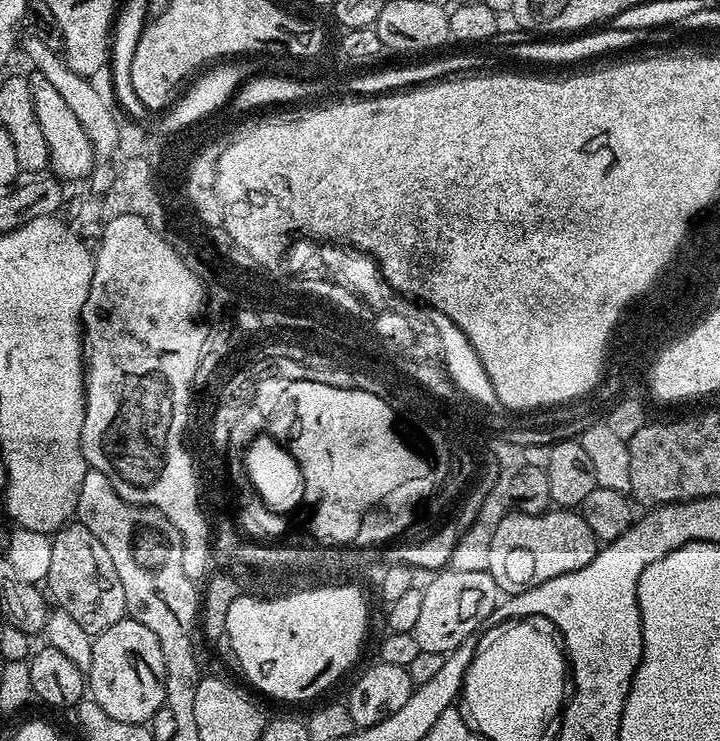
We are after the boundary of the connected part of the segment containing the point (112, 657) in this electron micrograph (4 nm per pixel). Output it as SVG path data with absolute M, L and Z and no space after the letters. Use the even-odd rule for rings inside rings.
M125 618L114 622L114 626L110 626L110 630L106 630L101 636L95 637L92 641L93 661L86 673L86 688L90 693L91 699L98 702L98 706L102 706L102 710L106 710L106 714L110 714L110 718L118 718L118 722L134 722L135 724L148 724L152 716L160 708L165 707L164 695L166 694L166 666L162 658L162 646L158 642L158 638L154 638L154 633L147 626L142 626L142 622L131 618Z

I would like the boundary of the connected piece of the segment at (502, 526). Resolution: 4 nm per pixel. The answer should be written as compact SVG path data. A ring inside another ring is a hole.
M557 507L542 514L526 514L515 510L509 513L509 516L495 521L490 542L490 566L487 571L500 587L501 593L525 592L534 586L542 586L542 582L550 582L550 578L558 578L560 574L582 570L582 566L586 566L597 554L598 541L594 531L590 530L579 511Z

